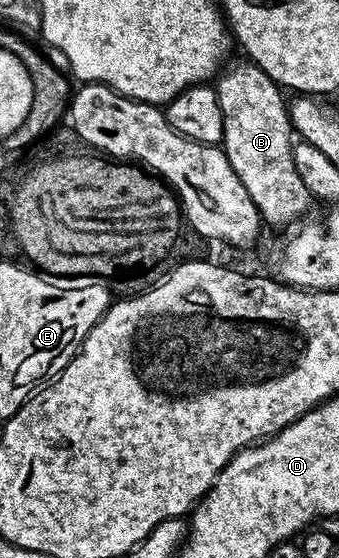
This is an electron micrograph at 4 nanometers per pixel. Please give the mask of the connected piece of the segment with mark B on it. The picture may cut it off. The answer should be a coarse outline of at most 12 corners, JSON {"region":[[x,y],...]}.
{"region":[[242,61],[216,76],[221,143],[262,220],[311,204],[282,88]]}

